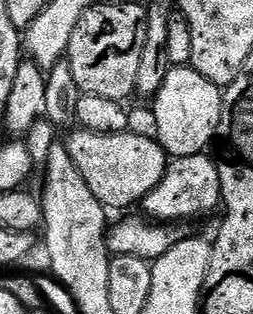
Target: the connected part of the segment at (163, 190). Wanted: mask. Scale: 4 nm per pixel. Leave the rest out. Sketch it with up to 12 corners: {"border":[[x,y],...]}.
{"border":[[209,154],[171,158],[140,207],[159,223],[222,207]]}

